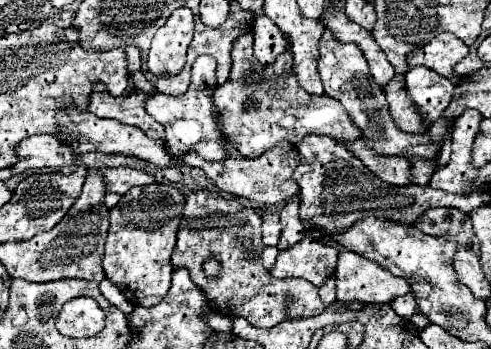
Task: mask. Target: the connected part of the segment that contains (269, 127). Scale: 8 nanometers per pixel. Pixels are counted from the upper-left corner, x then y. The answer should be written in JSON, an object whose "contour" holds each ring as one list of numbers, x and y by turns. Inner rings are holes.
{"contour":[[245,33,235,41,231,57,231,77,225,85,215,89,213,103,221,117,221,131,243,157,255,159,279,141,289,141,295,145,311,133,329,135,339,141,353,141,361,137,361,129,357,129,357,125,349,121,345,107,337,99,325,95,311,95,297,83,295,73,291,69,291,51,283,53,273,65,261,67,259,61,253,57,253,33],[247,97,253,97,257,103,247,105]]}

